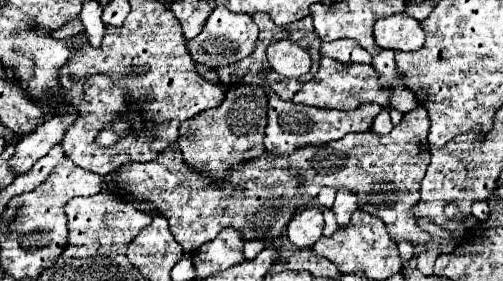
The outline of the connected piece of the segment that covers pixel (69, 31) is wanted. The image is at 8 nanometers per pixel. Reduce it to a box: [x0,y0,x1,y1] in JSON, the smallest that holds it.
[52,17,84,41]

